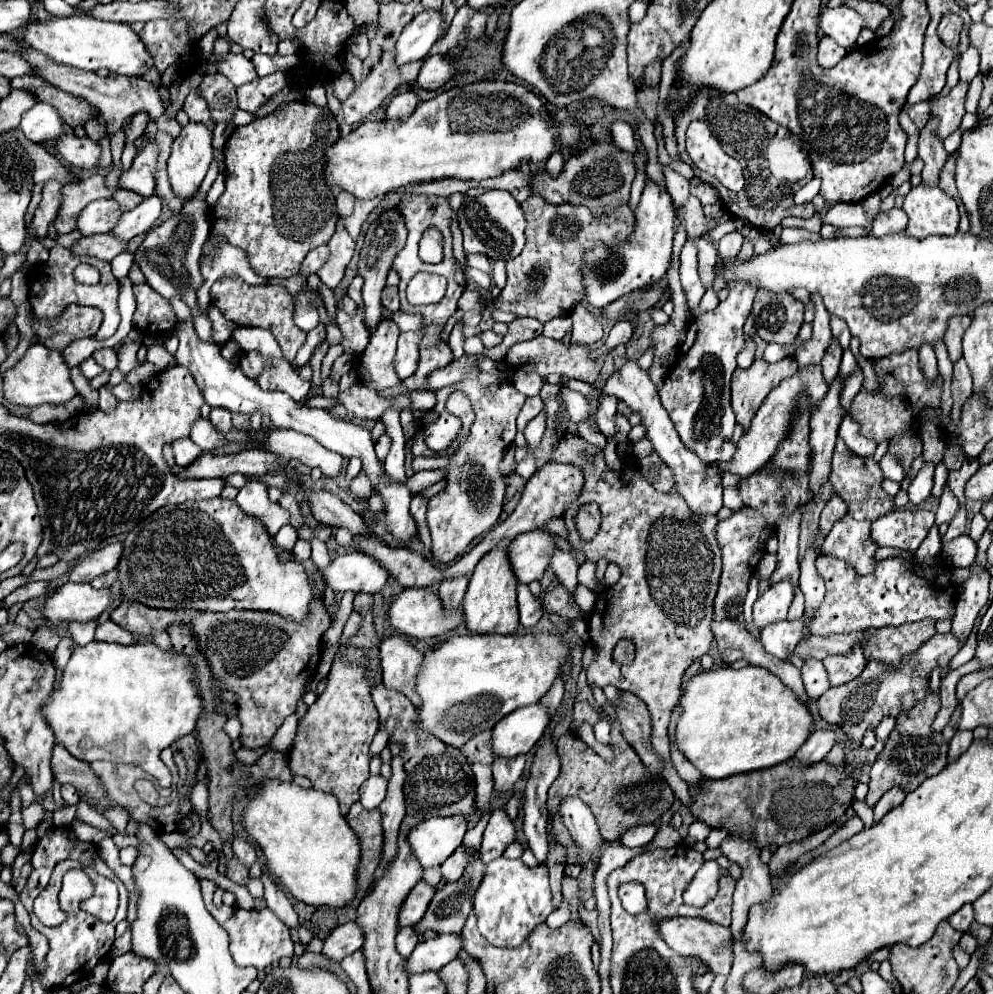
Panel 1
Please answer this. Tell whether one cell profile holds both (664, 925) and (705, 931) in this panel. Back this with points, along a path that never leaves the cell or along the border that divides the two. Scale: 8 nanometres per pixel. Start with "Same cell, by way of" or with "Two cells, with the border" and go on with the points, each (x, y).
Same cell, by way of (686, 931)

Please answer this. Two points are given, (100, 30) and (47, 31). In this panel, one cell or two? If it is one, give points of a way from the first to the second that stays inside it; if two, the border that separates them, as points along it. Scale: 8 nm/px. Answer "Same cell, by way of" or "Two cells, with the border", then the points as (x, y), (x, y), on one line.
Same cell, by way of (74, 36)

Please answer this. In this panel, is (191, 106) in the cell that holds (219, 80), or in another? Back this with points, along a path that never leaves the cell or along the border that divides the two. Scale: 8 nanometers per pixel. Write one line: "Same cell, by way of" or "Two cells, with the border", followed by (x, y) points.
Two cells, with the border (197, 85), (203, 98), (207, 101), (210, 113), (216, 123)

